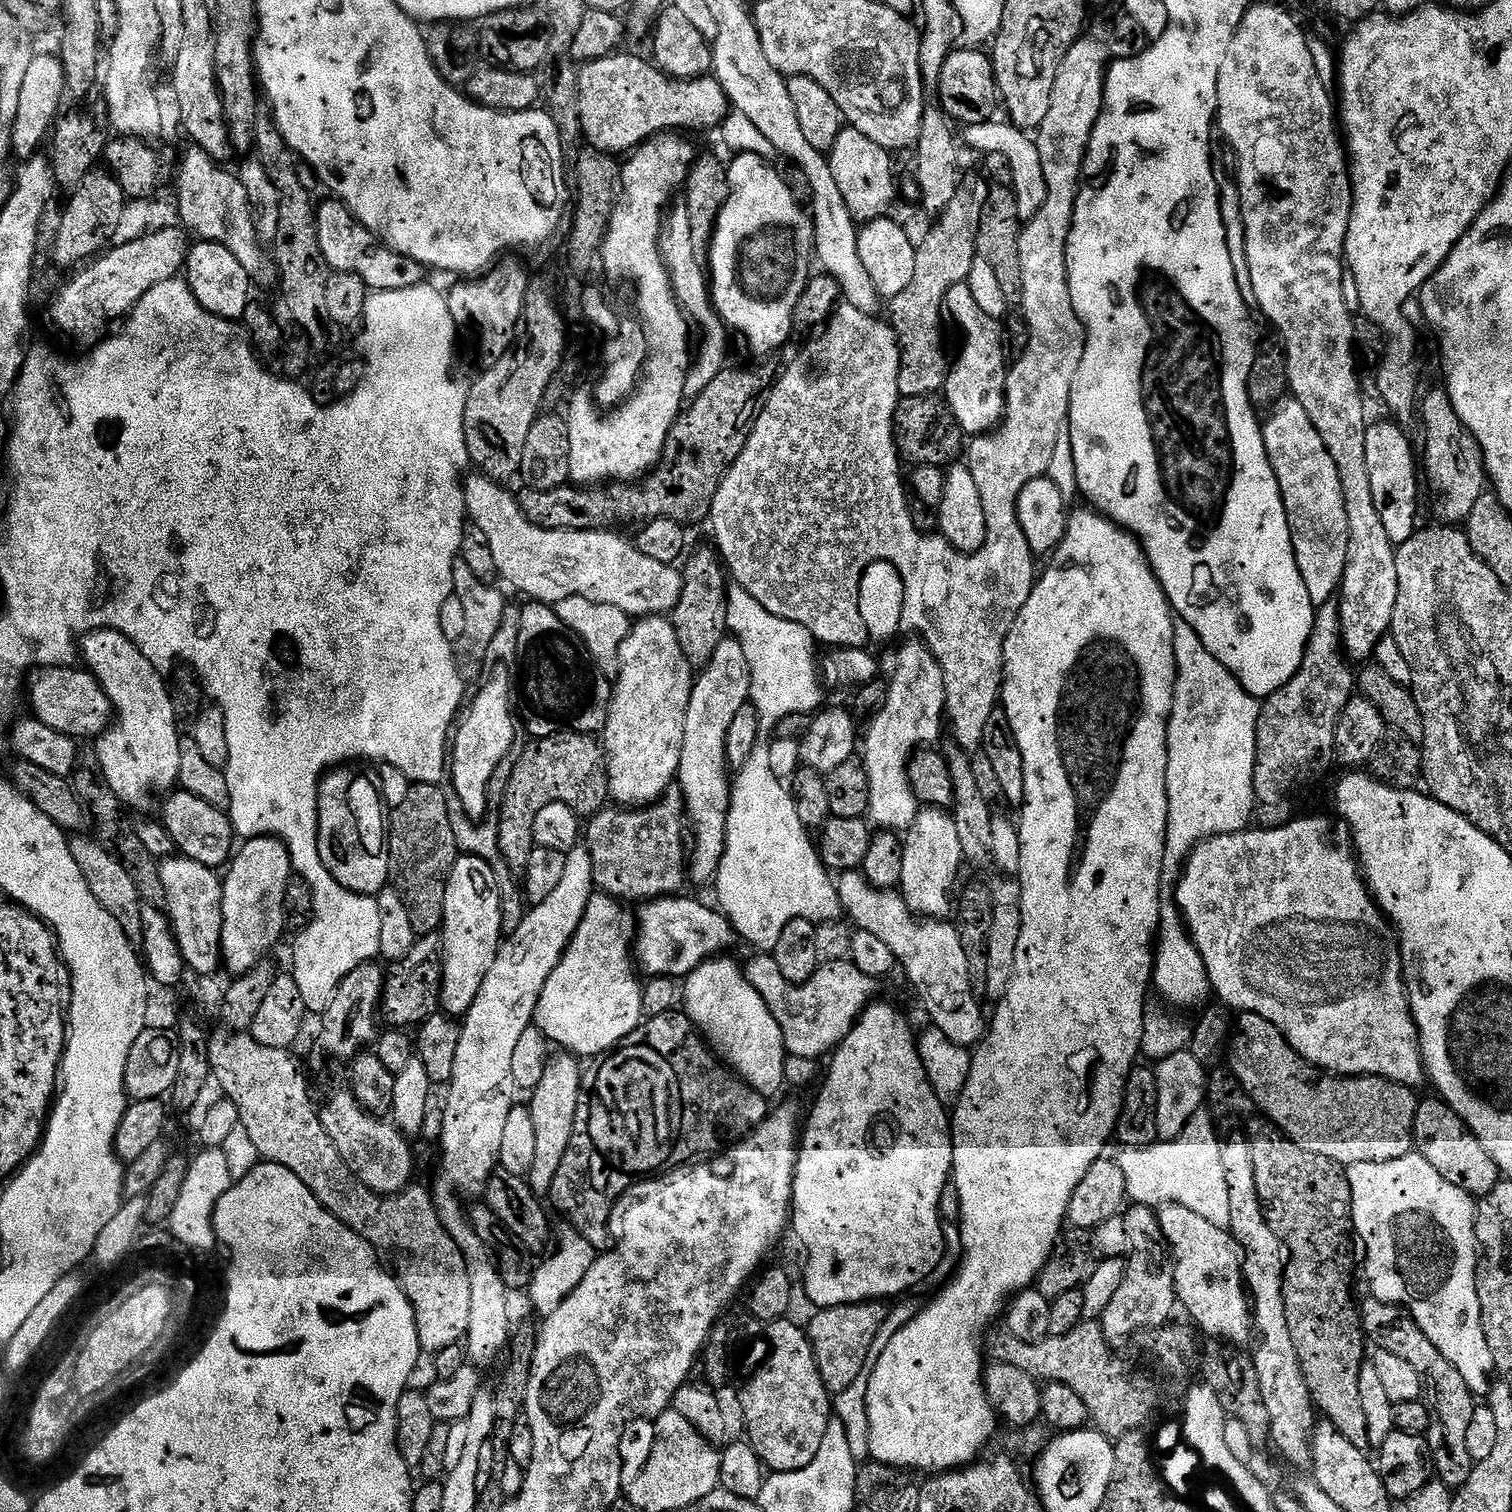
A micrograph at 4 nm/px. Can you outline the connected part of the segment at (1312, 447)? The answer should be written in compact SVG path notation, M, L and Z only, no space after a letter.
M1284 398L1276 410L1262 424L1266 454L1278 478L1302 582L1306 582L1310 602L1319 606L1333 600L1344 581L1348 523L1346 502L1342 502L1342 482L1330 450L1326 450L1318 430L1314 430L1314 422L1310 422L1310 414L1302 410L1300 403L1294 398Z

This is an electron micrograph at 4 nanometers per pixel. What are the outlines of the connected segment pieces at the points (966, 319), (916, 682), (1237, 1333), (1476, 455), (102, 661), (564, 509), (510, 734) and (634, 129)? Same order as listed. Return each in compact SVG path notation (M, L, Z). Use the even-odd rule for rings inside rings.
M965 282L958 286L950 286L950 290L944 299L944 311L954 323L960 327L960 336L964 341L960 344L960 353L955 353L948 370L948 381L944 384L942 393L946 401L946 407L952 413L953 420L956 421L961 432L969 437L983 436L991 433L1004 419L1004 382L1006 379L1006 353L1005 353L1005 333L1002 331L1001 321L990 318L974 302L974 294L970 294L970 286Z
M908 638L900 648L896 656L896 669L892 672L892 680L887 681L888 697L886 707L882 714L874 718L872 724L867 725L868 737L862 740L862 759L864 769L870 782L870 806L868 816L871 823L877 829L895 832L897 834L907 833L912 823L916 821L918 801L914 790L910 786L908 778L908 759L913 752L925 747L935 745L935 740L940 736L940 724L945 723L946 713L944 711L944 675L938 661L928 645L919 638Z
M1177 1204L1163 1205L1159 1209L1158 1215L1164 1235L1164 1244L1170 1249L1171 1263L1172 1260L1176 1263L1174 1266L1171 1265L1170 1271L1176 1283L1176 1298L1179 1307L1185 1308L1192 1315L1193 1322L1191 1321L1191 1323L1201 1333L1204 1331L1208 1338L1219 1338L1233 1346L1244 1346L1244 1343L1248 1339L1251 1341L1254 1336L1252 1309L1250 1297L1244 1287L1244 1276L1240 1272L1240 1250L1237 1248L1236 1240L1231 1232L1213 1226L1211 1222L1206 1222L1206 1218Z
M1437 386L1433 392L1423 393L1422 403L1418 408L1419 415L1424 415L1424 460L1422 456L1422 468L1428 471L1428 480L1432 488L1437 492L1436 516L1441 525L1460 526L1470 518L1470 510L1474 510L1478 498L1482 498L1486 491L1486 473L1484 470L1484 455L1468 427L1458 418L1454 406L1450 402L1447 391Z
M98 628L83 637L82 660L85 660L83 663L86 665L87 671L95 676L102 686L102 690L106 690L115 716L114 723L95 741L95 763L99 764L101 774L106 778L110 790L114 790L114 794L121 804L129 809L148 808L152 804L152 799L159 792L171 793L177 787L180 779L182 732L174 718L174 706L169 685L162 673L148 661L146 654L142 654L142 650L138 650L138 646L134 642L130 642L130 638L109 628Z
M725 367L724 372L718 374L718 378L714 378L714 382L706 386L706 390L702 390L702 394L691 397L690 403L681 411L680 417L677 418L676 424L666 438L660 463L639 482L612 482L603 490L589 490L572 482L554 490L524 488L522 494L519 493L518 496L522 514L526 514L526 518L534 522L534 526L542 526L546 530L582 530L583 532L608 530L616 524L639 525L641 522L657 520L659 516L670 518L685 526L700 524L703 520L705 523L712 514L714 494L718 494L718 486L724 475L728 473L728 468L734 466L738 454L742 454L774 383L773 377L768 377L766 373L759 372L756 368L732 367Z
M497 664L489 669L487 678L481 683L481 690L477 694L464 722L455 731L450 750L450 786L461 799L463 809L472 820L481 821L488 813L488 792L490 782L504 758L509 754L516 740L516 724L512 712L512 670L507 664Z
M620 55L587 61L579 69L578 110L582 110L582 136L589 149L609 154L628 154L669 130L680 130L676 128L685 128L688 132L719 129L728 116L728 95L716 81L715 75L700 76L696 80L673 80L647 59L644 61L640 56Z

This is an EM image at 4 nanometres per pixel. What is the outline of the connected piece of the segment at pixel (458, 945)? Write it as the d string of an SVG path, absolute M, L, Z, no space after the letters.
M457 855L456 865L446 886L446 906L442 939L444 941L444 973L440 991L440 1008L453 1018L462 1018L474 1006L494 958L498 958L502 943L502 893L496 885L493 865L480 856Z

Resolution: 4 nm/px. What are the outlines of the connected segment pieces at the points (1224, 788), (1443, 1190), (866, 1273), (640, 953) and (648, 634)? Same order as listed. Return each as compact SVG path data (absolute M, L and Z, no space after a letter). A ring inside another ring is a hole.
M1174 619L1174 658L1176 685L1174 702L1168 723L1168 761L1166 762L1166 794L1168 795L1168 825L1161 885L1172 886L1179 880L1193 848L1212 836L1243 832L1253 823L1256 811L1254 766L1256 765L1256 731L1261 701L1251 696L1206 646L1194 634L1190 625Z
M1418 1154L1394 1162L1349 1164L1346 1171L1352 1191L1352 1226L1359 1243L1364 1243L1362 1268L1364 1264L1371 1295L1407 1308L1426 1338L1462 1374L1473 1397L1487 1397L1496 1363L1486 1342L1476 1289L1477 1201L1446 1182Z
M879 1002L869 1004L850 1034L835 1049L831 1057L832 1065L827 1065L826 1075L819 1085L820 1097L817 1098L812 1113L809 1116L807 1113L798 1145L796 1177L792 1183L790 1228L793 1233L796 1231L801 1246L808 1251L808 1265L804 1268L804 1292L816 1303L817 1309L887 1301L887 1296L900 1296L903 1292L918 1287L920 1283L923 1285L945 1260L946 1228L940 1219L940 1199L952 1174L952 1125L949 1109L938 1100L927 1080L926 1069L919 1057L917 1039L917 1033L912 1033L907 1018L894 1005Z
M677 894L674 896L661 896L658 900L650 900L639 905L640 908L640 920L638 916L638 923L634 928L634 956L638 961L639 967L644 968L648 971L647 975L649 977L653 976L670 976L673 978L687 978L692 971L694 971L700 964L704 963L705 960L709 958L716 958L721 955L720 952L723 948L728 948L732 943L737 943L738 937L734 929L732 929L732 924L728 921L727 916L723 912L717 910L715 907L707 908L700 900L691 900L690 897L684 896L685 894Z
M667 615L637 619L626 642L622 642L620 674L614 680L610 714L602 733L602 747L608 758L608 790L617 805L628 810L642 808L656 803L666 789L673 787L680 770L686 710L693 683L694 670L686 654L682 654L671 619Z

